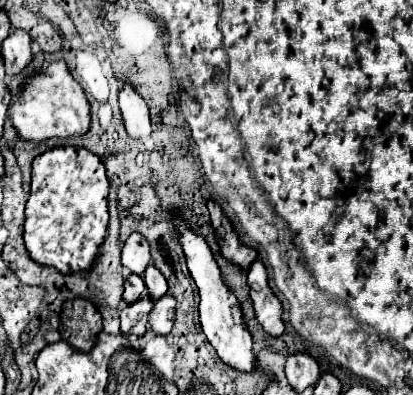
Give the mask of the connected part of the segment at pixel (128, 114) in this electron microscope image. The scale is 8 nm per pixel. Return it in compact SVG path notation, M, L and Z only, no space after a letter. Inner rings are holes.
M131 85L121 87L121 91L119 91L119 107L121 107L121 113L123 113L127 133L137 141L147 139L151 135L149 107L143 101L143 97L133 91Z

